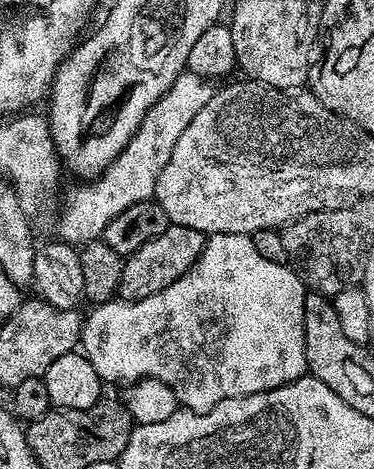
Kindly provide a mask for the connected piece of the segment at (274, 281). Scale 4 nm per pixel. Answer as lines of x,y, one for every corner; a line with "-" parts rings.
237,233
213,235
204,242
201,257
197,257
195,264
184,275
177,277
177,281
173,281
173,285
161,289
161,293
153,293
153,297
134,301
116,298
109,303
98,304
92,310
95,312
84,318
81,351
93,365
93,369
97,369
104,384
125,383
125,385
131,385
138,380
156,379
171,387
178,402
186,410
205,412
226,399
272,391
283,383
297,381
305,374
307,371
307,362
305,361
305,297
308,293
308,289
298,279
297,273
292,271
287,263
268,261
266,257
261,257
261,253
257,253
257,245
253,245
249,235
238,235

